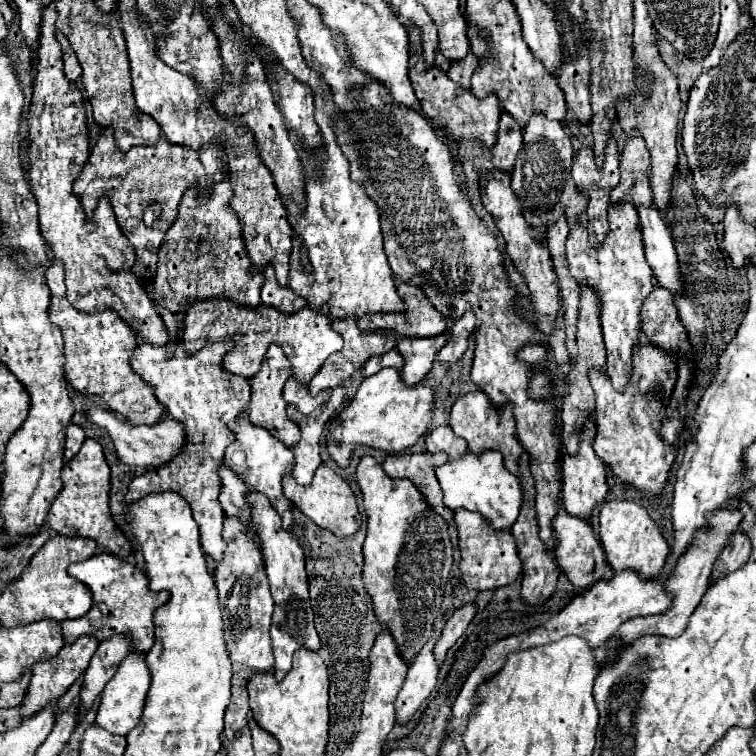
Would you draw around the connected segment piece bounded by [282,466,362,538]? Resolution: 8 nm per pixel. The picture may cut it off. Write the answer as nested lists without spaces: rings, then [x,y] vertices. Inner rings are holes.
[[[320,466],[314,474],[314,482],[312,486],[304,488],[300,484],[296,484],[292,480],[292,474],[288,472],[284,476],[284,496],[296,506],[300,508],[316,526],[324,528],[324,530],[330,530],[334,536],[338,538],[348,538],[348,536],[354,536],[362,524],[362,518],[360,518],[360,512],[358,512],[358,502],[356,502],[356,496],[354,492],[350,490],[348,482],[342,480],[332,468],[328,466]]]

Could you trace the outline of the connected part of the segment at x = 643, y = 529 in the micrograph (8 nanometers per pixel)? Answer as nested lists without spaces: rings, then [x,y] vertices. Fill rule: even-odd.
[[[614,500],[614,502],[602,504],[598,536],[612,570],[614,572],[632,570],[642,580],[654,580],[656,576],[660,576],[662,566],[670,554],[670,548],[660,528],[654,524],[654,520],[648,516],[648,512],[640,504],[630,500]]]

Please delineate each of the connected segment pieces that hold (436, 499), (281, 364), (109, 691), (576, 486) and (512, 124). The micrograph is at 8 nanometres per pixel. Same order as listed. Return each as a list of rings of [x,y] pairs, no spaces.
[[[396,454],[396,456],[386,456],[384,460],[384,472],[390,478],[408,478],[422,494],[424,502],[438,512],[446,522],[454,518],[454,512],[444,508],[442,504],[442,492],[440,484],[436,480],[436,468],[446,464],[448,456],[442,454]]]
[[[270,346],[266,356],[264,356],[264,364],[262,364],[260,372],[250,380],[252,398],[250,398],[250,406],[248,406],[248,420],[254,426],[266,428],[286,448],[294,448],[298,444],[298,440],[300,440],[300,430],[296,428],[296,424],[292,424],[292,420],[288,420],[286,402],[282,400],[282,388],[284,388],[284,382],[290,376],[292,376],[290,364],[288,364],[288,358],[284,356],[284,352],[280,350],[280,346]]]
[[[140,652],[128,654],[126,660],[124,660],[124,662],[120,664],[120,668],[116,670],[114,678],[106,684],[106,688],[104,688],[104,692],[102,692],[102,700],[100,700],[96,724],[98,724],[100,728],[112,732],[112,734],[126,736],[126,734],[128,734],[132,728],[136,728],[136,724],[140,722],[148,688],[150,688],[150,672],[148,672],[148,666],[146,666],[146,662],[144,662],[144,654],[140,654]]]
[[[590,418],[584,424],[584,432],[580,436],[580,448],[576,456],[564,456],[562,460],[562,480],[564,480],[564,508],[568,510],[568,514],[578,516],[588,520],[592,516],[592,510],[596,504],[600,504],[606,498],[608,492],[608,484],[606,484],[606,464],[596,456],[592,442],[596,436],[596,426],[594,426],[594,418]]]
[[[502,112],[498,140],[492,148],[494,168],[510,174],[514,170],[514,160],[520,148],[522,148],[522,128],[516,124],[516,120],[508,112]]]

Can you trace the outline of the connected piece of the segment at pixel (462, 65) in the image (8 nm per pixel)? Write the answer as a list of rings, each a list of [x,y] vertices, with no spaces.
[[[470,52],[464,60],[460,60],[460,62],[456,62],[456,64],[450,66],[448,78],[454,80],[460,88],[470,90],[470,78],[472,78],[472,72],[474,72],[476,66],[478,66],[478,58]]]

